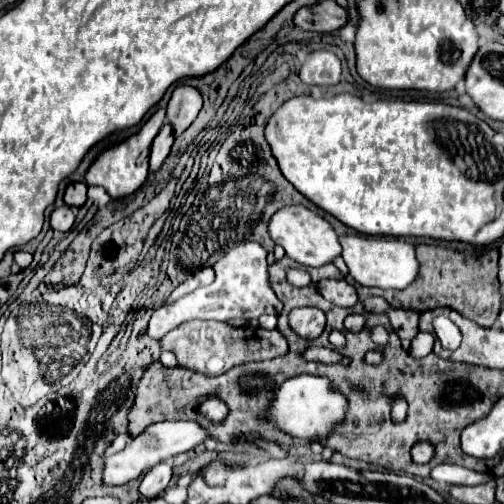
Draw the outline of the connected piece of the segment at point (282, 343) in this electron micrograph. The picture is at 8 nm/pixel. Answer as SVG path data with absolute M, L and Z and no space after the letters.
M190 320L168 332L160 346L164 350L170 350L176 354L178 364L196 372L202 372L204 376L220 376L228 372L232 366L254 362L254 360L272 360L278 356L288 354L288 342L278 330L264 330L264 328L232 328L224 322L216 320Z

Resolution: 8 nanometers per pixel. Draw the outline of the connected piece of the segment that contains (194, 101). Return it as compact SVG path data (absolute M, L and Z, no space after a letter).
M188 86L176 88L166 108L166 122L172 124L174 136L178 138L198 116L202 108L202 96Z

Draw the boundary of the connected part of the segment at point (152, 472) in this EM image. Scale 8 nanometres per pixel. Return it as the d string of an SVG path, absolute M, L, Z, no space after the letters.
M156 464L144 474L140 482L140 494L148 500L158 498L168 488L170 478L172 478L172 468L168 464Z

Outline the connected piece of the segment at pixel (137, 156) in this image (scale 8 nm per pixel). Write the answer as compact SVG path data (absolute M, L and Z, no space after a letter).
M158 110L154 112L148 122L140 128L140 132L136 132L134 136L126 138L124 142L104 150L96 160L94 164L90 166L88 174L86 174L86 184L88 186L102 186L114 200L118 198L124 198L124 196L130 196L134 194L148 178L148 154L150 154L150 144L152 140L156 138L156 134L160 132L164 124L164 110Z

